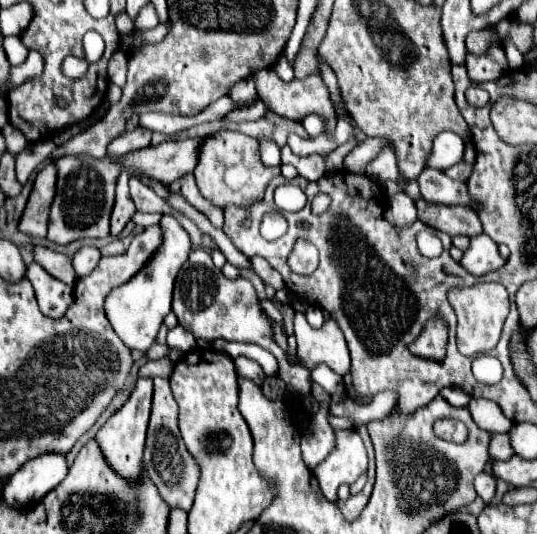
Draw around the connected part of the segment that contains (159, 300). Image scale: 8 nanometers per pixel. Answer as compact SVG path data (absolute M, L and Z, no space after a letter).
M165 215L161 219L161 229L163 229L163 245L155 253L155 257L131 281L113 289L105 301L107 319L111 321L115 333L131 351L145 353L153 345L157 331L163 323L163 317L171 311L171 293L177 271L191 251L189 235L173 215Z

